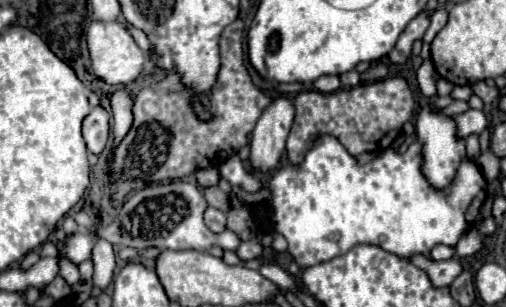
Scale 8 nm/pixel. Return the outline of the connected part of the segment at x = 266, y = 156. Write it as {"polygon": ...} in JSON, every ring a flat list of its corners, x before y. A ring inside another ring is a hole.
{"polygon":[[278,94,264,108,250,140,250,162,254,168,266,172,278,166,294,122,294,112,294,102,284,94]]}

